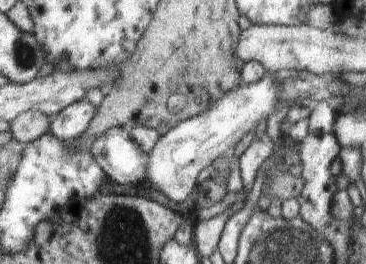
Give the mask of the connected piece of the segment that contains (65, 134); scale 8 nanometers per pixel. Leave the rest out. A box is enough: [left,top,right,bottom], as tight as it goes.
[50,97,96,143]

